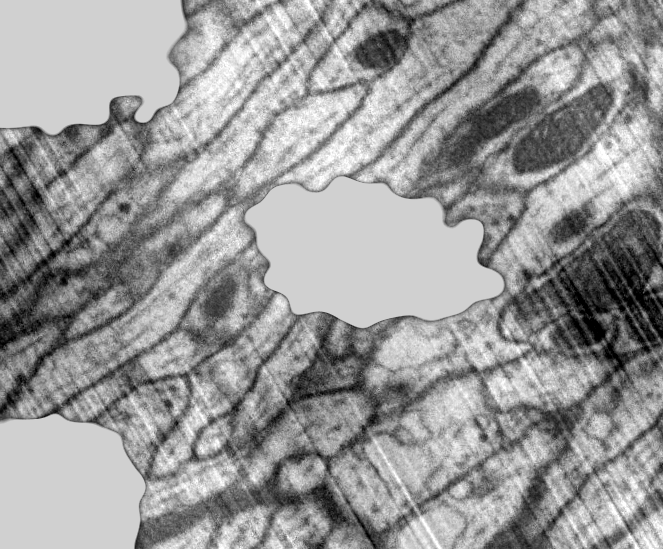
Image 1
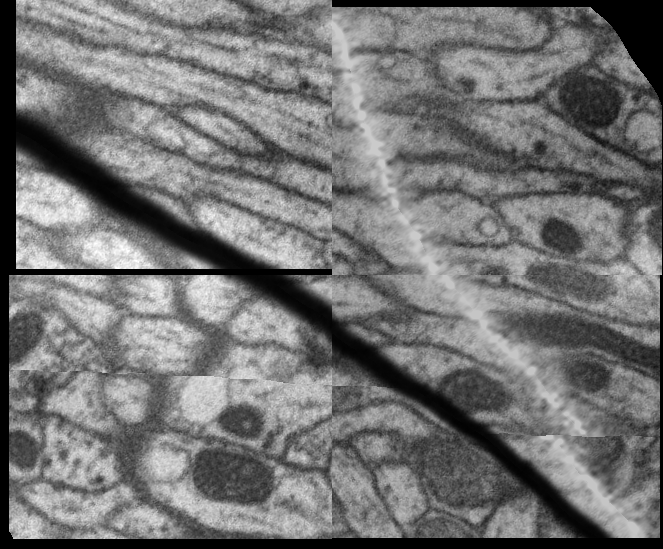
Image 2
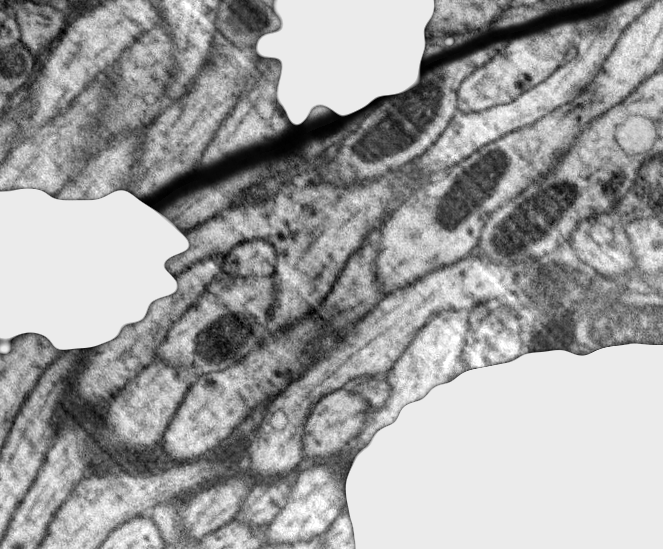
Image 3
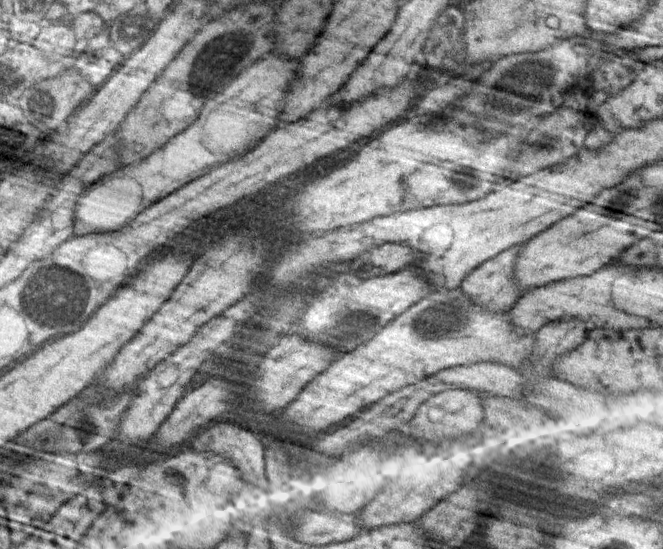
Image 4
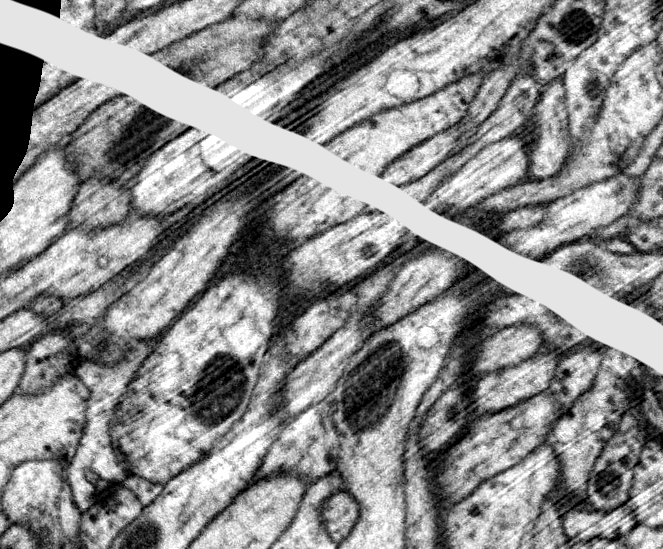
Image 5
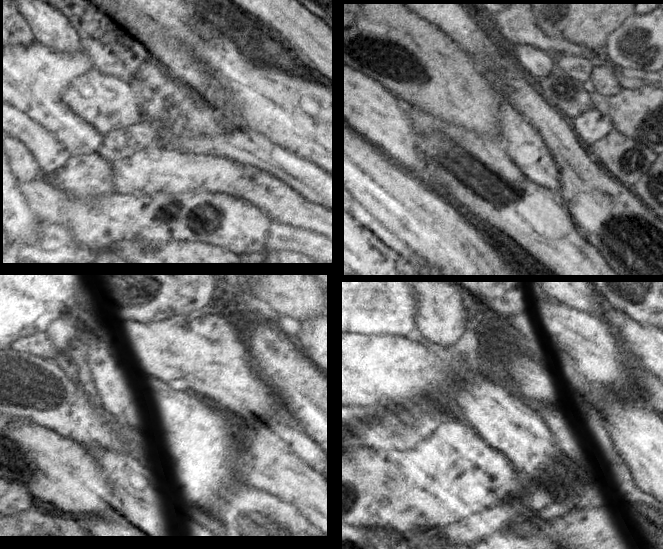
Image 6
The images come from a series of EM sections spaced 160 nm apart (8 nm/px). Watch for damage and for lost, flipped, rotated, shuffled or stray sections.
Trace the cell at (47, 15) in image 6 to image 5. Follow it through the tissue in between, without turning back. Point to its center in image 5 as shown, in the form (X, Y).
(417, 162)

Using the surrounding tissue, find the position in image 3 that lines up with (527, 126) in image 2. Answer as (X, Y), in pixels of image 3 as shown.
(230, 88)

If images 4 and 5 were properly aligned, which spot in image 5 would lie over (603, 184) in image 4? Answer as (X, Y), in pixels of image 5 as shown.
(204, 509)

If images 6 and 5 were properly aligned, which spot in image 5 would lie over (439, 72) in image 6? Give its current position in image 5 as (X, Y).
(140, 117)

